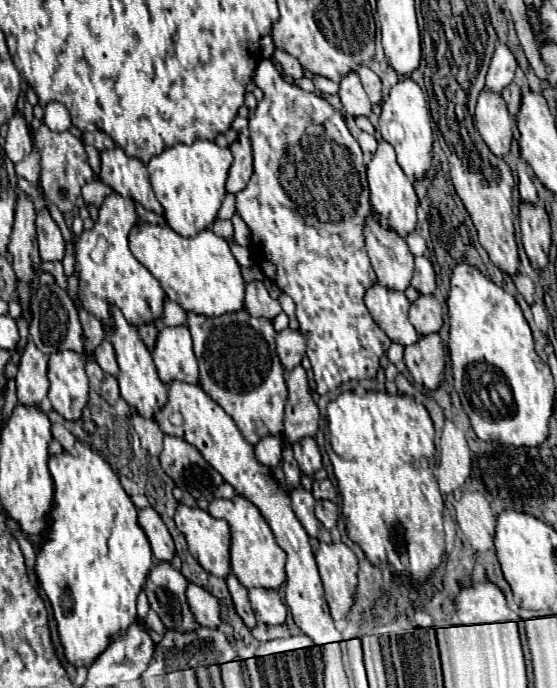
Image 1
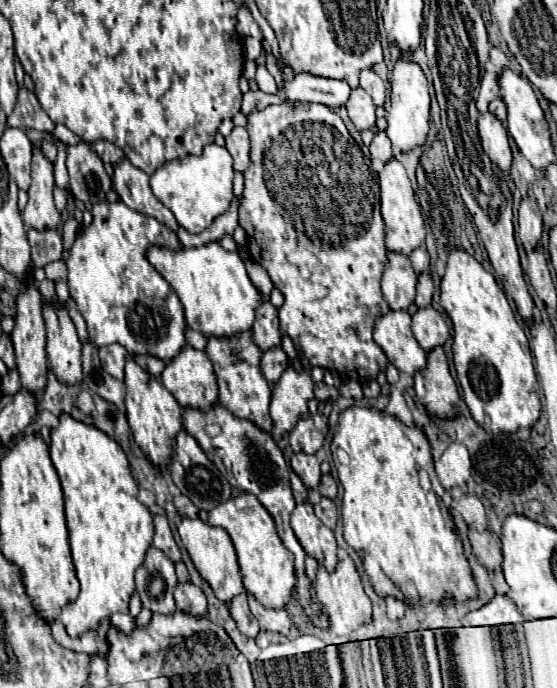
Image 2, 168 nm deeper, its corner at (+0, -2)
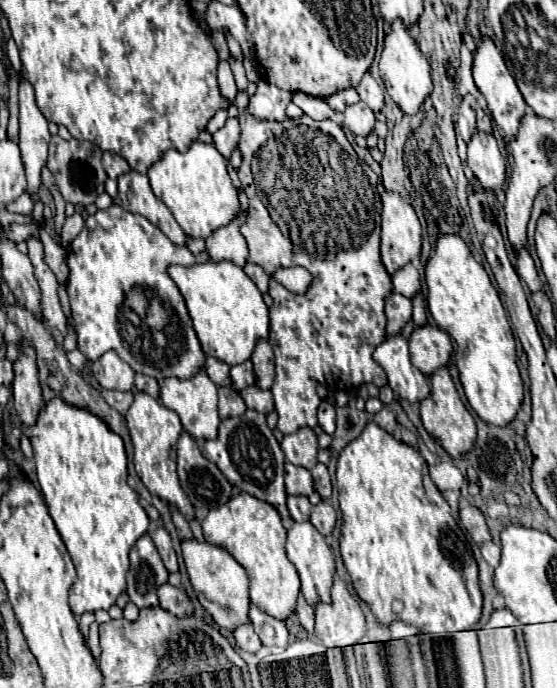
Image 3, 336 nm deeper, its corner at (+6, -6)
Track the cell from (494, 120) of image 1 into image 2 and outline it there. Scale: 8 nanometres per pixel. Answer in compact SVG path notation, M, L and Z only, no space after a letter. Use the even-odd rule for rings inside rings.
M485 111L477 119L477 129L483 151L501 171L507 171L511 167L511 149L507 141L507 129L503 127L503 123L495 119L495 115Z

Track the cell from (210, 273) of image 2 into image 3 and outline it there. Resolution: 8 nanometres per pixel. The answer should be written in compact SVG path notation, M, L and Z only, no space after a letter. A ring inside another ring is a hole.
M207 261L193 267L173 265L169 267L169 275L185 297L197 337L209 357L227 365L239 365L251 359L251 353L261 339L269 337L269 307L257 285L239 265L231 261Z

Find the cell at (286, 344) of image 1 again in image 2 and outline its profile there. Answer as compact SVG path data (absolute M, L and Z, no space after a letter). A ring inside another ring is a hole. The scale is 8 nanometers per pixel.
M273 347L273 349L265 351L263 361L261 361L263 375L265 375L265 379L267 379L271 385L281 377L281 373L287 369L287 365L289 365L287 353L285 353L281 347Z

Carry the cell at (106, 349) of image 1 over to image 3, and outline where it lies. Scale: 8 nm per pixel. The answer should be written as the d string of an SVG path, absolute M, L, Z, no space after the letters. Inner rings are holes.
M107 351L93 363L93 377L103 389L115 389L115 391L131 391L135 371L115 353Z

